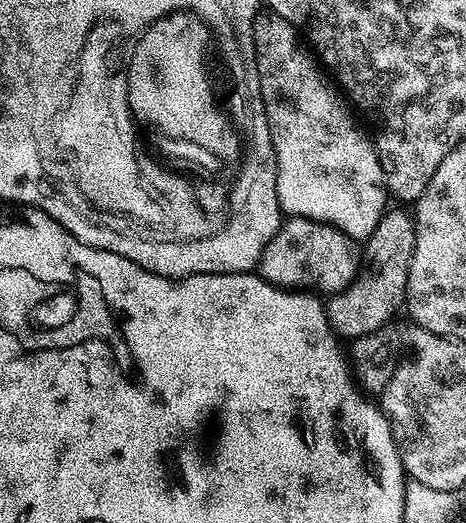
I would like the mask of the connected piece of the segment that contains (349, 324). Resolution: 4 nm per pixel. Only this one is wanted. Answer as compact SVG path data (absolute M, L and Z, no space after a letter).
M385 209L378 228L363 243L360 271L347 288L327 299L328 322L343 339L361 338L393 321L396 309L405 305L408 297L410 260L416 247L416 223L404 210Z

